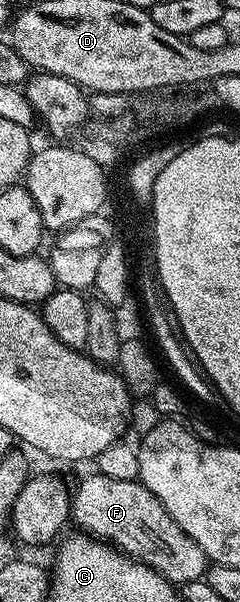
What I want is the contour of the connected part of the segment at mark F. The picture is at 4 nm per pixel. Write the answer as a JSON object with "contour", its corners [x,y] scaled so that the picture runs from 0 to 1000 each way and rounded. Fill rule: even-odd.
{"contour":[[[383,784],[333,797],[329,809],[308,809],[288,860],[342,885],[458,900],[483,914],[596,934],[717,970],[821,967],[858,955],[871,930],[854,917],[688,850],[671,831],[575,797],[454,797],[454,791]]]}

